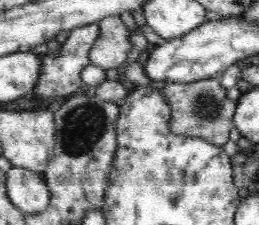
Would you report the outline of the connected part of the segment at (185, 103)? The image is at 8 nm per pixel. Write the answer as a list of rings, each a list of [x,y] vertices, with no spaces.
[[[208,77],[189,83],[164,83],[164,93],[171,107],[170,129],[175,134],[191,135],[207,139],[216,146],[223,147],[230,140],[237,100],[231,100],[220,79]]]

